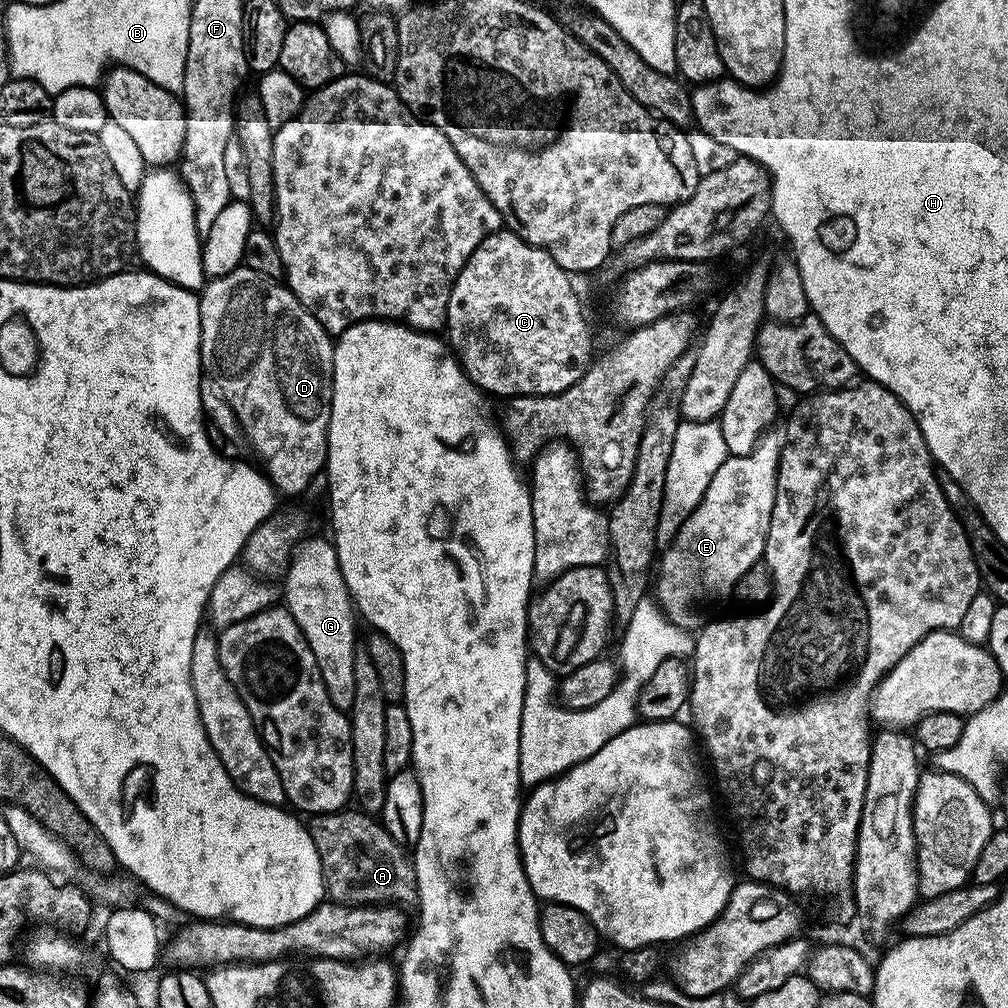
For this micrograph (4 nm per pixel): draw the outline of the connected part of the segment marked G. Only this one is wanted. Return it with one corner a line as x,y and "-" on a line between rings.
305,538
292,550
290,567
282,577
282,583
288,589
283,589
282,600
288,612
298,622
310,650
314,650
314,658
318,662
318,670
322,674
322,682
330,694
330,702
334,706
350,710
354,706
354,658
358,651
356,645
356,620
358,613
348,594
348,587
342,578
342,570
338,566
336,545
331,539
312,540

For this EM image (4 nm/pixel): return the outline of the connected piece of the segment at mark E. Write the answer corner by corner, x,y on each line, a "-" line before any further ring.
772,431
761,435
750,454
729,456
722,462
699,506
659,557
654,599
665,616
678,626
695,629
705,619
704,611
719,600
729,599
738,578
750,566
761,563
774,510
780,449
784,446
783,435

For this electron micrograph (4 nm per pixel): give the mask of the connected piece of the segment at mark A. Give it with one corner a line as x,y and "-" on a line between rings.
359,810
322,812
313,815
306,827
310,838
314,838
314,850
318,850
322,862
324,890
329,901
353,906
409,906
417,903
413,857
403,844
390,838
379,819

